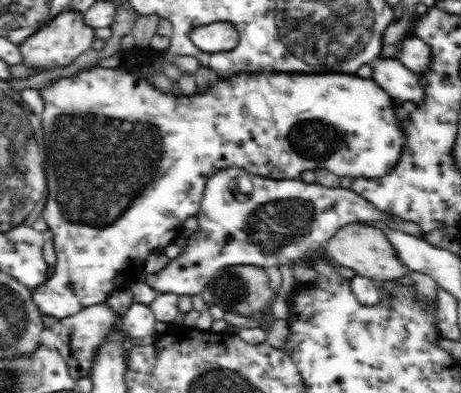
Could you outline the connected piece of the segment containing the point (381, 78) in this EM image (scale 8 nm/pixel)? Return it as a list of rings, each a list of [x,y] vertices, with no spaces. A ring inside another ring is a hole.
[[[385,58],[370,65],[372,73],[369,78],[377,82],[391,97],[417,103],[423,99],[419,74],[405,67],[403,62]]]

